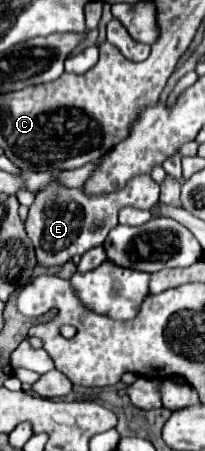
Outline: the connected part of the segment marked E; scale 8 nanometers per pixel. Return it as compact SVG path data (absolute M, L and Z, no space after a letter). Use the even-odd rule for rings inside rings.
M137 175L123 189L103 195L87 195L83 187L71 189L53 181L53 185L45 185L45 189L37 191L33 205L29 207L25 231L35 245L37 263L45 267L55 267L71 261L75 255L83 255L85 251L101 245L107 233L117 225L117 213L121 207L131 205L147 211L157 201L159 185L153 183L149 175Z

